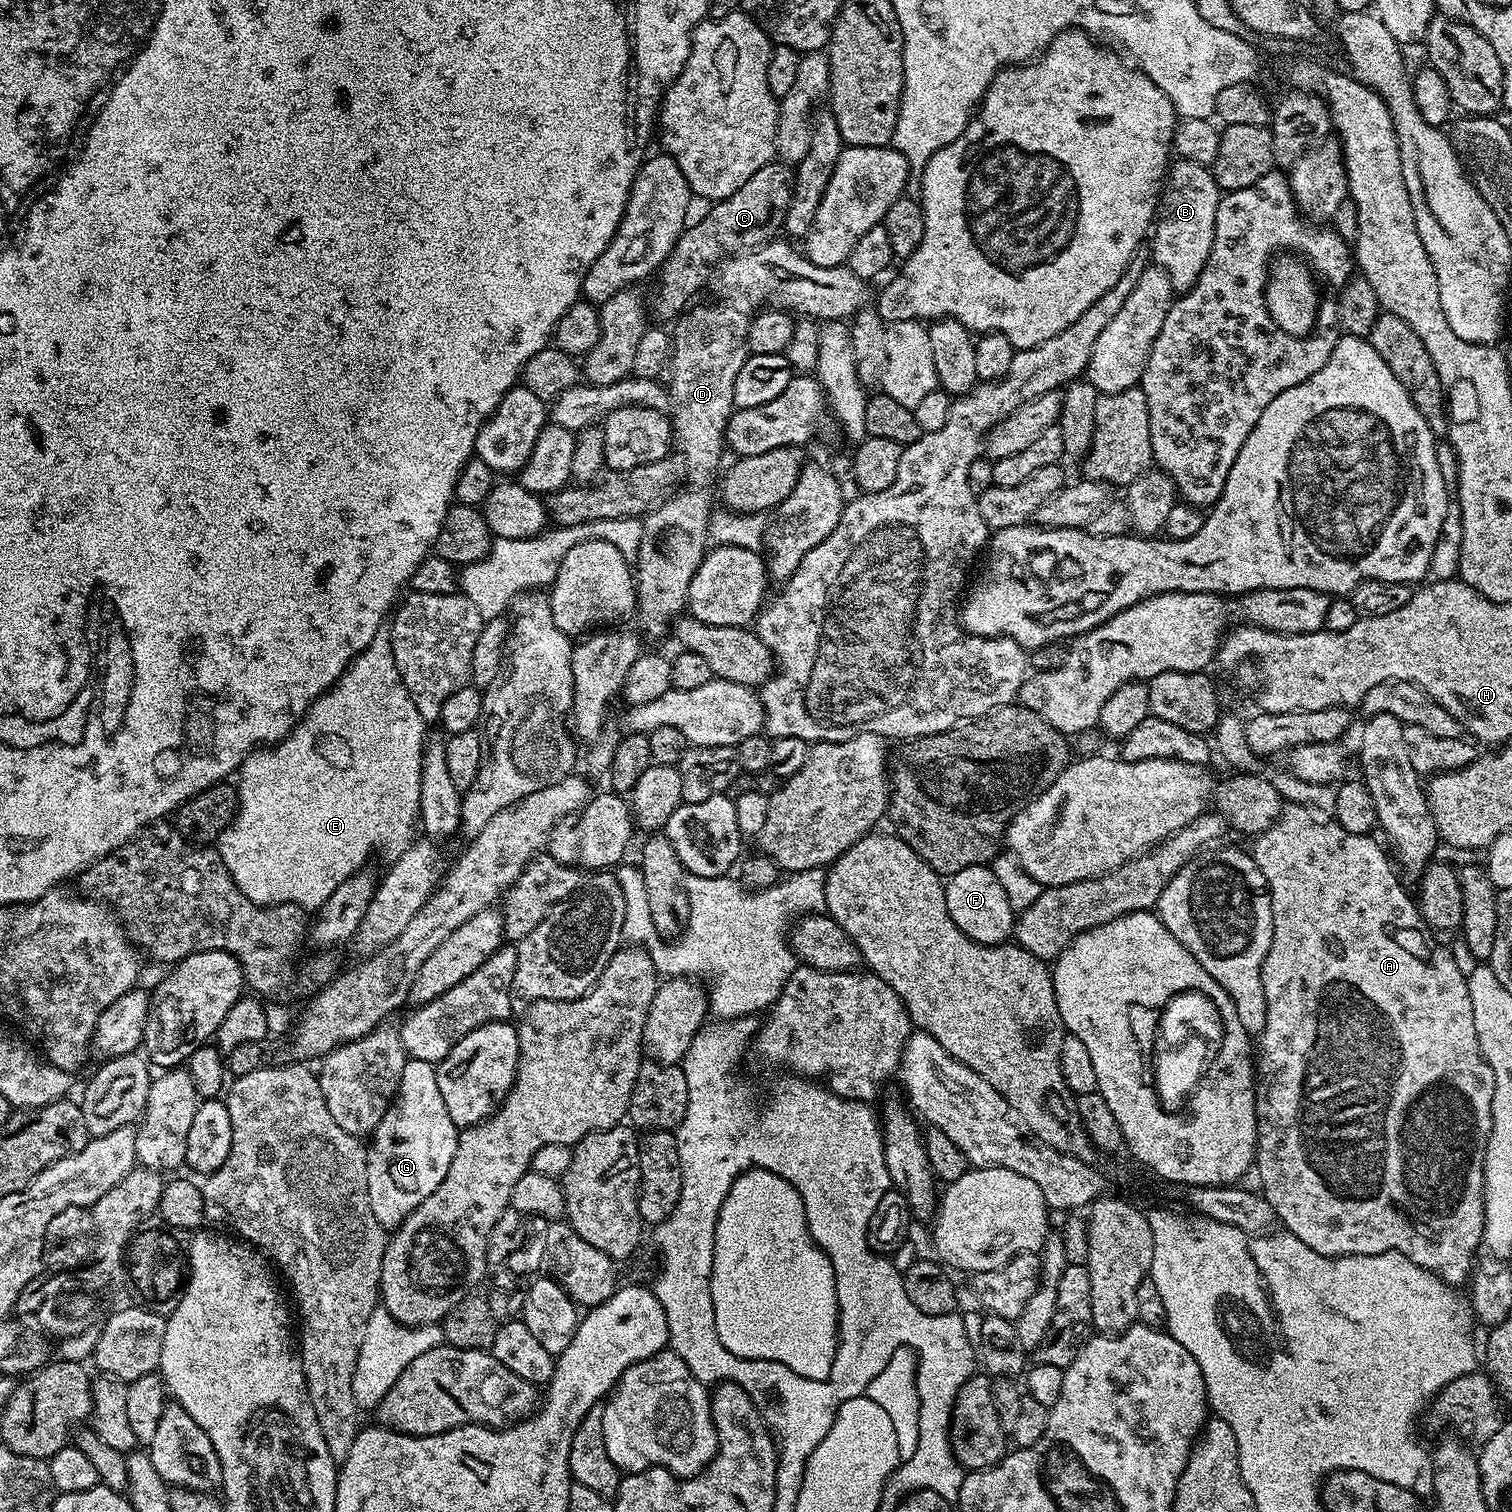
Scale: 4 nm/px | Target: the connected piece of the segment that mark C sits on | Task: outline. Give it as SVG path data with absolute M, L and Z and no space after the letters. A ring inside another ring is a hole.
M773 162L762 166L746 186L730 194L730 198L715 201L709 207L712 209L696 225L685 227L674 250L660 268L656 293L647 297L651 319L653 316L656 322L675 321L697 299L695 296L711 278L716 263L719 265L745 250L755 250L773 239L784 227L784 215L790 206L795 181L791 164Z

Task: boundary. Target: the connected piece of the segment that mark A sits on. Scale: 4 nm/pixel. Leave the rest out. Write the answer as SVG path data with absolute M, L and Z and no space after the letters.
M1288 802L1280 811L1280 817L1265 832L1259 833L1250 847L1250 855L1253 862L1262 870L1262 874L1268 883L1268 897L1272 903L1272 941L1270 950L1262 962L1262 990L1266 994L1266 1026L1258 1037L1258 1079L1256 1082L1256 1159L1255 1171L1260 1171L1259 1191L1270 1202L1272 1213L1276 1215L1281 1225L1285 1224L1287 1231L1296 1236L1306 1246L1323 1256L1369 1256L1379 1252L1401 1252L1410 1258L1418 1266L1428 1269L1440 1279L1453 1286L1469 1279L1474 1267L1474 1257L1477 1255L1476 1247L1481 1247L1484 1238L1484 1159L1486 1158L1486 1146L1492 1129L1492 1103L1494 1102L1494 1070L1486 1062L1482 1050L1478 1046L1478 1034L1474 1034L1474 1006L1470 1006L1470 990L1468 989L1468 977L1465 969L1456 965L1456 960L1444 948L1436 948L1436 940L1433 929L1424 921L1424 915L1420 912L1420 905L1406 889L1400 885L1397 869L1390 859L1389 853L1384 853L1384 848L1378 841L1372 840L1371 835L1350 834L1342 825L1335 822L1323 824L1312 817L1308 808L1303 808L1303 803Z

